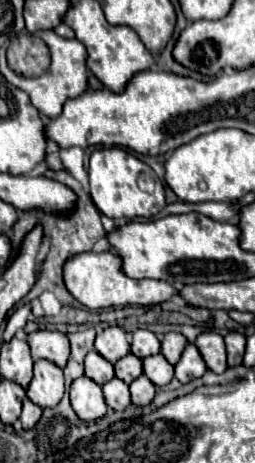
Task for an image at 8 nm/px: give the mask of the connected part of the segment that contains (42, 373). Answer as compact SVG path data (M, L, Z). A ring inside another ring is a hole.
M36 360L34 362L34 378L26 390L28 398L42 406L52 408L64 396L64 374L62 368L50 360Z

